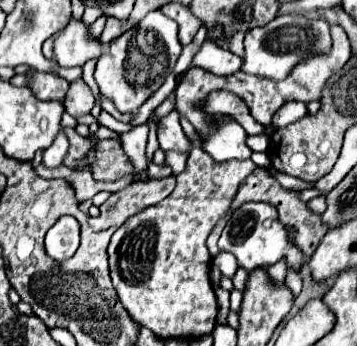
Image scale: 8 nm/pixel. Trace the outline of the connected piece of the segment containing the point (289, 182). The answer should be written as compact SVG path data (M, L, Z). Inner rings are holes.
M275 173L275 179L281 183L281 187L283 189L291 189L291 191L305 191L305 189L311 189L313 185L311 183L305 183L305 181L299 181L299 179L295 179L295 177L289 177L289 175L283 175L283 173Z

